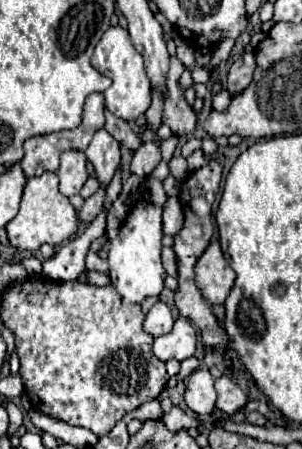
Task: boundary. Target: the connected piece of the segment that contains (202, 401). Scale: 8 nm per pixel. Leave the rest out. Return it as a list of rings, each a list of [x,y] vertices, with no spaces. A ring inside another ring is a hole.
[[[197,369],[187,379],[185,389],[185,403],[191,411],[205,417],[211,415],[215,409],[215,389],[213,389],[213,377],[209,369]]]

